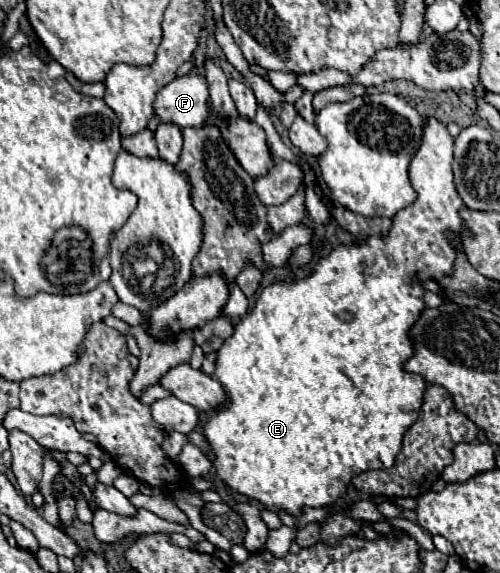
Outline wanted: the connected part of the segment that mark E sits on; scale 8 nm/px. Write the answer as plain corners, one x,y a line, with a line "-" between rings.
433,115
425,117
421,145
419,145
419,149
409,165
409,179
411,179
413,189
417,191
417,199
415,199
415,203
411,203
409,207
405,207
403,211
399,211
393,217
393,229
391,229
389,237
387,239
371,237
361,245
341,245
341,247
333,249
333,253
329,257
321,259
315,265
315,271
311,277
305,277
305,279
293,281
293,283
269,285
267,289
261,291
255,309
251,313
247,313
247,317
239,325
235,325
233,335
225,339
223,347
219,349
217,361
215,361
215,377
217,377
217,381
221,381
221,385
225,387
225,391
229,395
229,407
221,409
217,415
213,415
203,425
203,435
209,441
209,447
213,453
215,477
221,479
235,493
241,493
249,499
259,501
265,509
269,509
273,513
285,511
285,513
297,517
303,513
303,507
329,507
329,505
333,505
339,499
339,495
343,493
345,485
349,485
349,481
355,475
369,471
369,469
391,469
393,467
395,455
401,449
403,433
415,423
417,413
419,413
421,403
423,403
423,389
427,387
419,375
403,371
403,363
413,355
407,331
417,321
421,311
425,309
425,303
423,303
425,289
417,283
425,281
425,279
437,279
437,277
451,273
453,261
455,261
455,251
449,245
445,233
453,231
455,235
459,235
459,231
461,231
459,209
463,207
463,203
455,191
453,173
451,173
453,143
455,143
455,139
449,135
449,129
443,121
439,121

